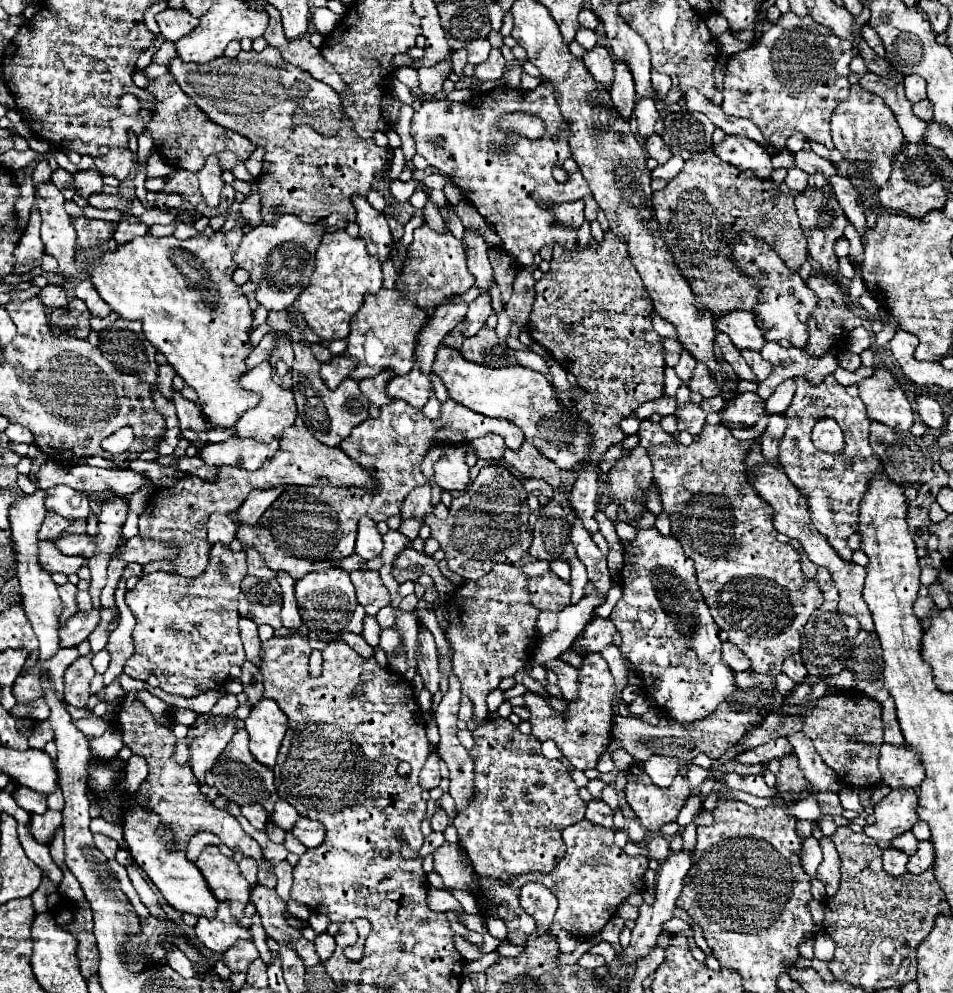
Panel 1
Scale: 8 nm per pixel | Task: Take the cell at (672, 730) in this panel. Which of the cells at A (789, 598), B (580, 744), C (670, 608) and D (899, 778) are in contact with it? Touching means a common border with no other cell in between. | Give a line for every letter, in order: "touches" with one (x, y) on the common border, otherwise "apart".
A: touches (764, 674)
B: touches (612, 728)
C: touches (710, 713)
D: apart

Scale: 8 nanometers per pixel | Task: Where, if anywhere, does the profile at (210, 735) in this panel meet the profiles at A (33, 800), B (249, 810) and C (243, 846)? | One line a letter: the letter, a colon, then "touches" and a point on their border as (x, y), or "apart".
A: apart
B: apart
C: touches (192, 771)

